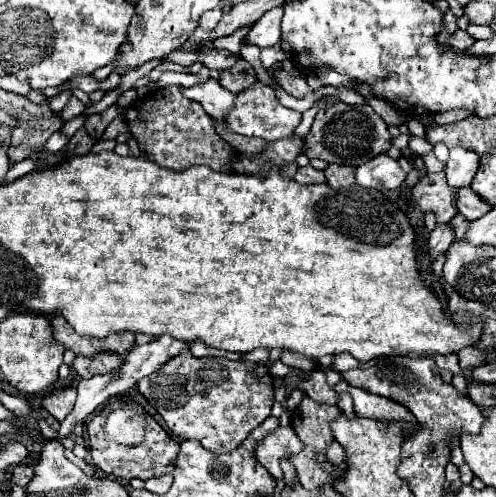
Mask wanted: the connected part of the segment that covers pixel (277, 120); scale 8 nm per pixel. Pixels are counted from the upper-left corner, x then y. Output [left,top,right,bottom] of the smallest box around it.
[226,83,301,141]

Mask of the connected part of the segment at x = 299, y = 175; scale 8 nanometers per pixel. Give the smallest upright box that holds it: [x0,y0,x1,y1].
[294,167,326,185]

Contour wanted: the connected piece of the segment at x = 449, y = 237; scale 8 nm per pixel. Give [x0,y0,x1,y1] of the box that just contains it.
[428,223,454,261]

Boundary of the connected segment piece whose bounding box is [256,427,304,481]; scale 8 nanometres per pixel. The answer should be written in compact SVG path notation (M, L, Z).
M278 427L276 433L270 433L258 447L256 459L274 475L278 481L284 481L284 473L280 467L282 459L288 459L302 451L302 441L294 435L292 427Z

